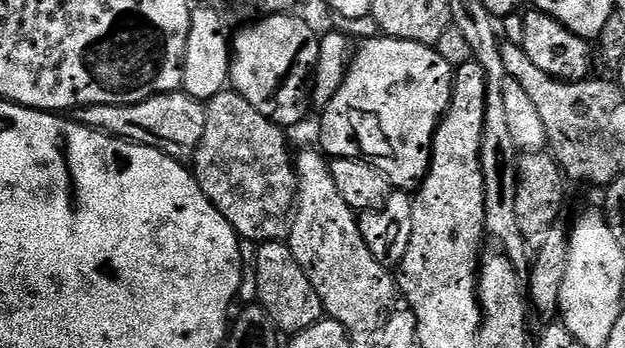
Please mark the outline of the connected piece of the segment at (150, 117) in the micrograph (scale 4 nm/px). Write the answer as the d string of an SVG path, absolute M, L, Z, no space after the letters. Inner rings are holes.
M184 90L168 91L162 95L152 95L138 103L95 104L80 112L80 122L96 131L106 131L119 139L130 139L132 143L142 143L148 147L158 147L173 159L184 160L192 156L203 140L207 128L206 104L196 94L185 95Z

